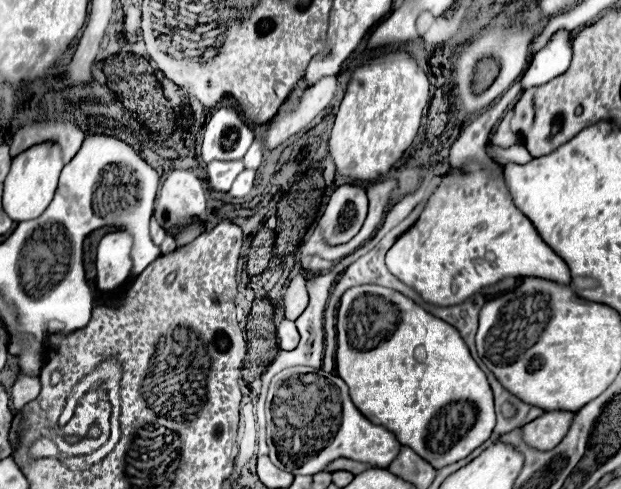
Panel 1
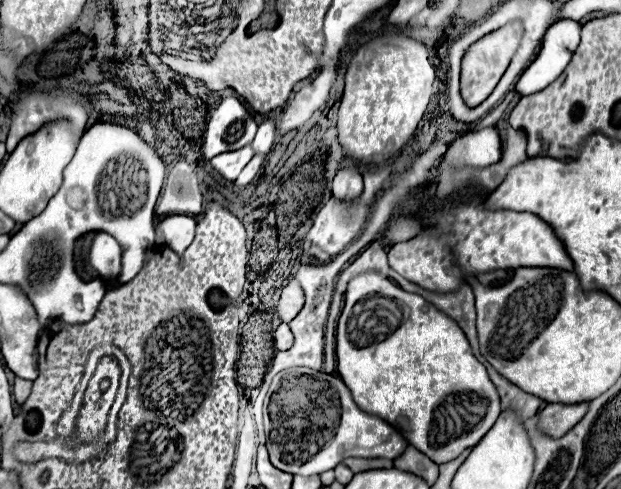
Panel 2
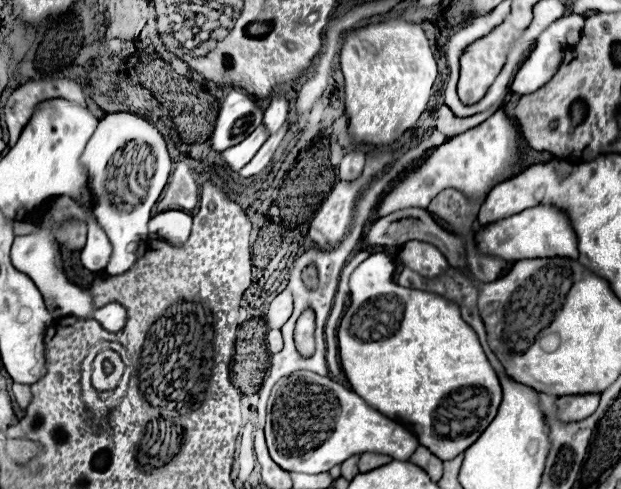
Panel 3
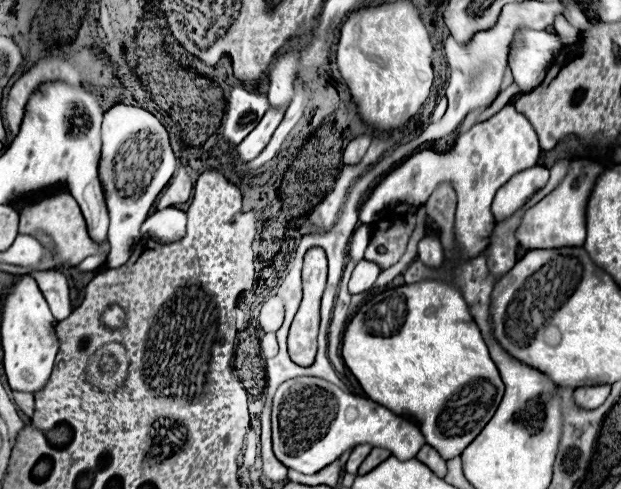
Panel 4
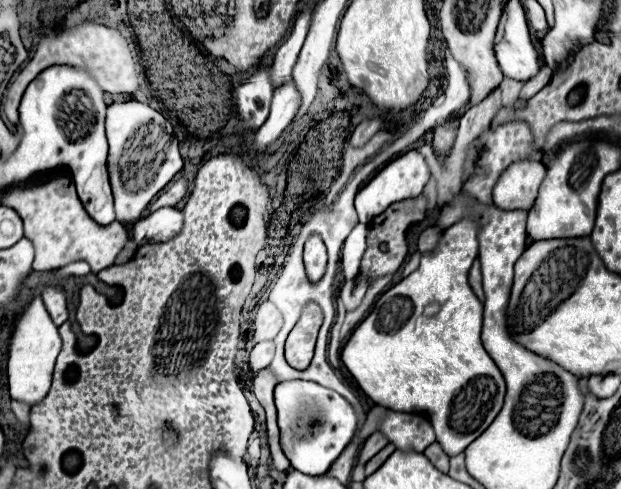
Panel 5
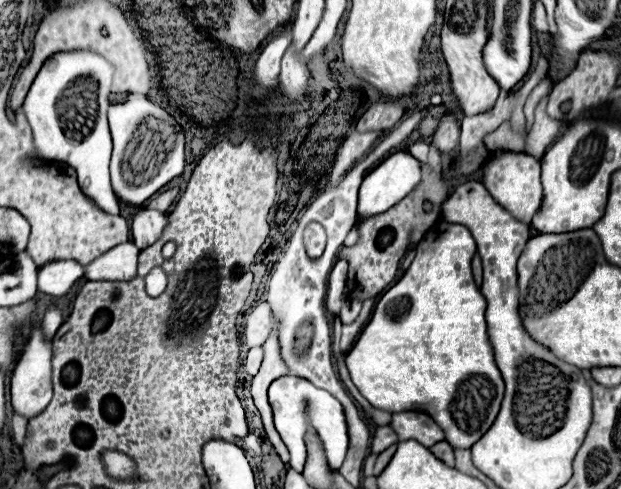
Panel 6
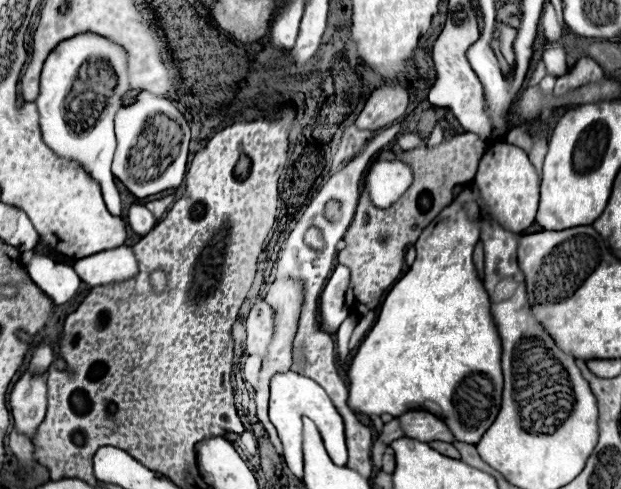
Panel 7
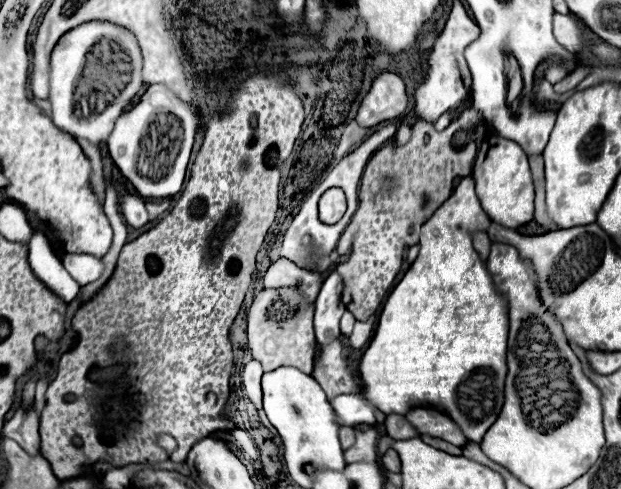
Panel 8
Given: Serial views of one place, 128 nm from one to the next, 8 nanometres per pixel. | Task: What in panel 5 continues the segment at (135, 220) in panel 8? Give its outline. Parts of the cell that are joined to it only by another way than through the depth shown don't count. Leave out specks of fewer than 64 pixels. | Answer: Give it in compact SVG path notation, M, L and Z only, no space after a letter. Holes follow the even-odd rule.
M164 206L164 208L158 208L156 212L152 212L150 216L142 218L134 226L134 238L136 238L138 246L150 244L150 242L166 242L182 230L182 222L184 222L184 218L182 218L180 210L176 210L172 206Z

